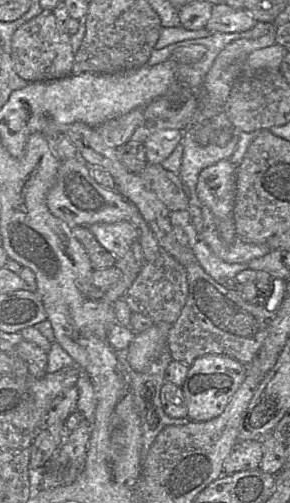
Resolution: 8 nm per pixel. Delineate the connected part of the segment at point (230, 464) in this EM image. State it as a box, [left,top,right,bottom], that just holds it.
[223,440,262,474]

